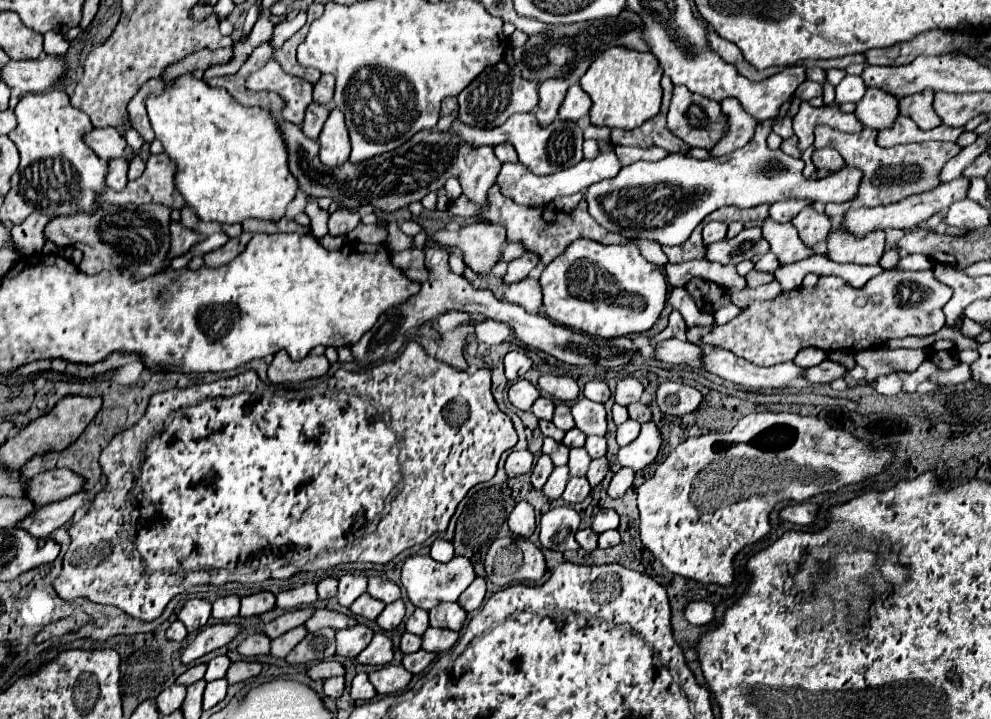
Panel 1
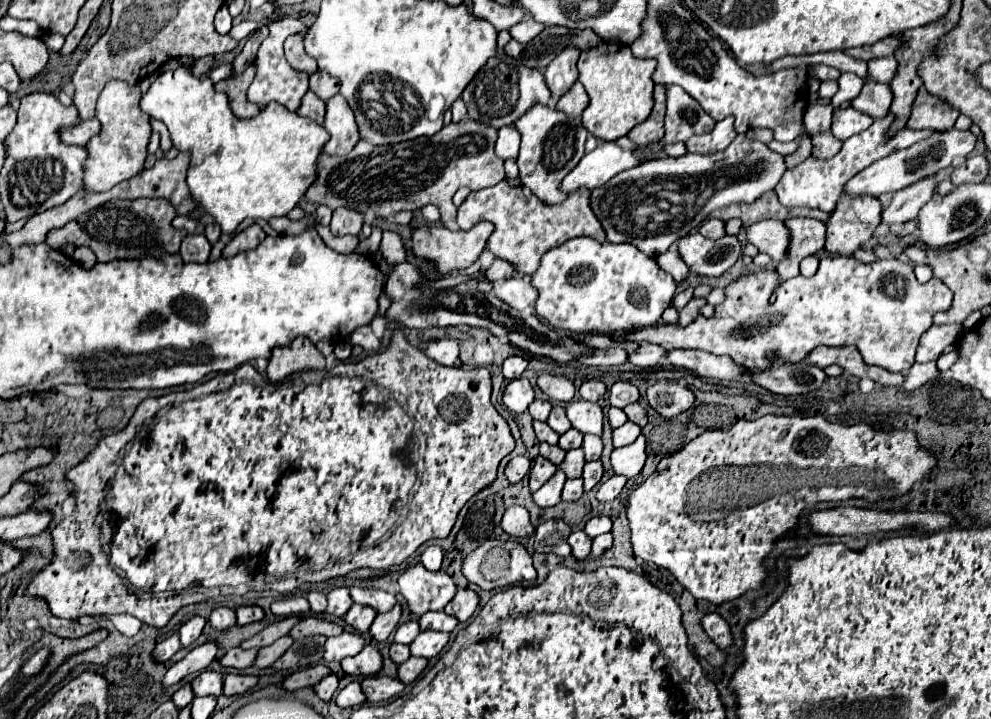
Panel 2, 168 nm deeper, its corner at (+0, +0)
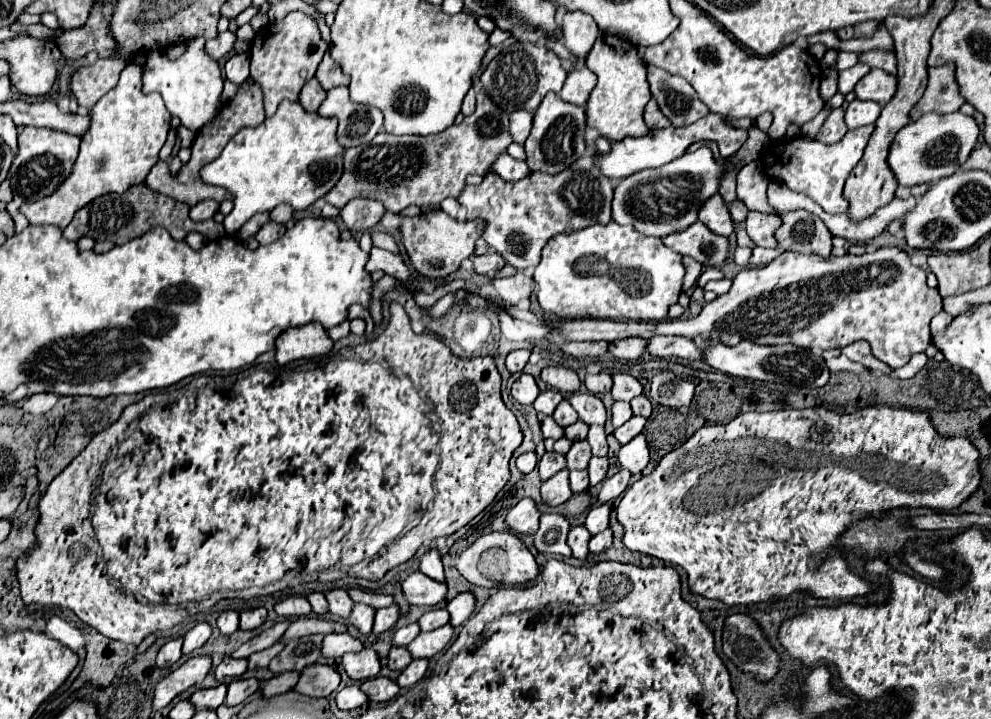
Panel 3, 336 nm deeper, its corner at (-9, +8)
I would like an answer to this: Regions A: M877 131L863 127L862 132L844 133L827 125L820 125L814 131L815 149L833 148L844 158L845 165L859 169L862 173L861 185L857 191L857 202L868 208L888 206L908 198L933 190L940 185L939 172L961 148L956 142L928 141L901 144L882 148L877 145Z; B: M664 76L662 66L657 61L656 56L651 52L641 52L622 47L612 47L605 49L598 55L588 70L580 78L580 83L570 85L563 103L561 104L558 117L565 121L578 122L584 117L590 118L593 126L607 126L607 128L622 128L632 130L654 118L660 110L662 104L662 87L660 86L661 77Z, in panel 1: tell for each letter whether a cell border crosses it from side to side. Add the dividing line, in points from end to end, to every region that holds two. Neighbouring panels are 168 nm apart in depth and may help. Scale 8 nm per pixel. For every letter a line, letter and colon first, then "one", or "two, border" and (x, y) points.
A: one
B: two, border (580, 83), (580, 87), (589, 96), (591, 101), (588, 116)

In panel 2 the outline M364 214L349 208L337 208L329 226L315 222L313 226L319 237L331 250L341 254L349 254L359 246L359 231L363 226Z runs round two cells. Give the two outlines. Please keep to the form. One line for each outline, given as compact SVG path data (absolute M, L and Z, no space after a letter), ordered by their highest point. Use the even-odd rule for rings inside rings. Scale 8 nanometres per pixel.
M349 208L335 209L329 225L330 232L337 237L346 235L358 236L364 223L363 215L357 210L350 210Z
M315 222L313 226L318 232L321 240L323 240L323 243L331 248L331 250L335 250L335 252L349 254L354 252L357 246L359 246L360 239L358 236L346 235L343 237L337 237L332 232L330 232L329 226L325 226L320 222Z

